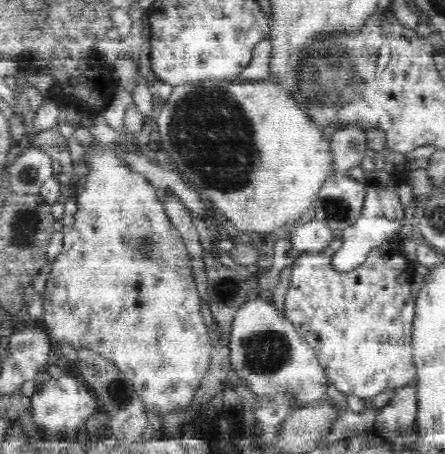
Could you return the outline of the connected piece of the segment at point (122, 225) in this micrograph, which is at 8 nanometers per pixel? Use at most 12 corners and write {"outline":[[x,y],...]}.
{"outline":[[106,147],[41,320],[145,411],[187,406],[214,347],[162,194]]}

